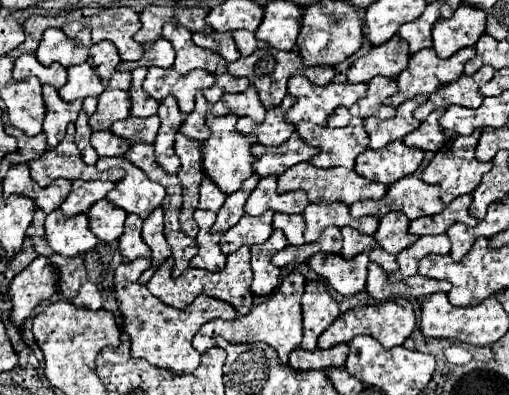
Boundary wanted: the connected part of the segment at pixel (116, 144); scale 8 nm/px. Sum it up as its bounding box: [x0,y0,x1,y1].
[91,130,131,156]

